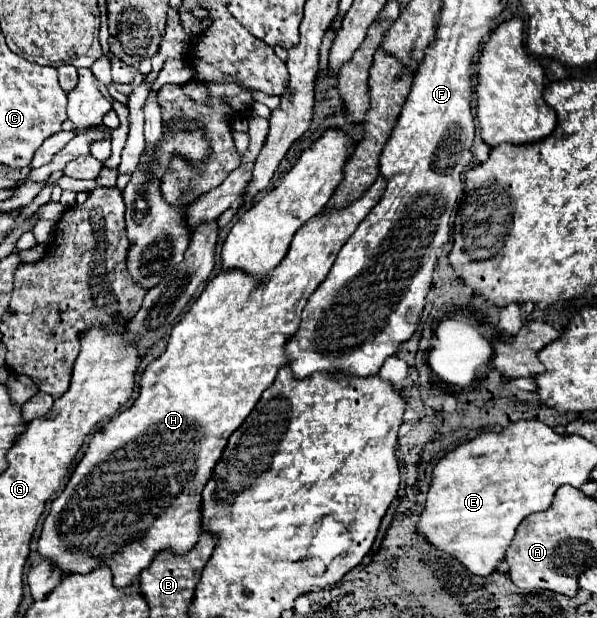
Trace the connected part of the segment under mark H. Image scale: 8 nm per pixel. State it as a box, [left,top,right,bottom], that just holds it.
[37,176,385,590]

